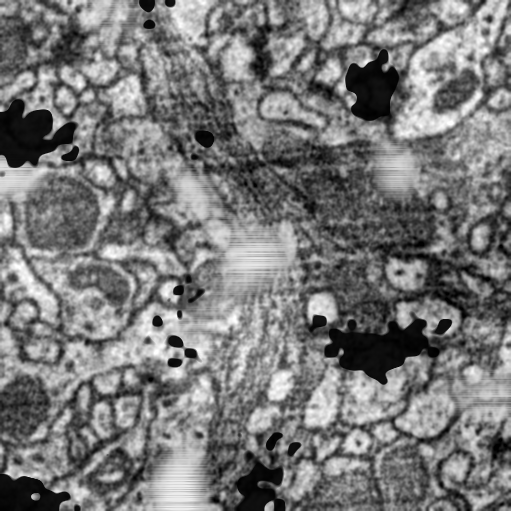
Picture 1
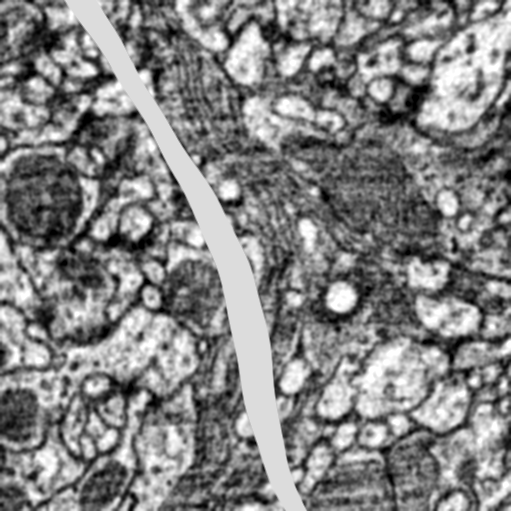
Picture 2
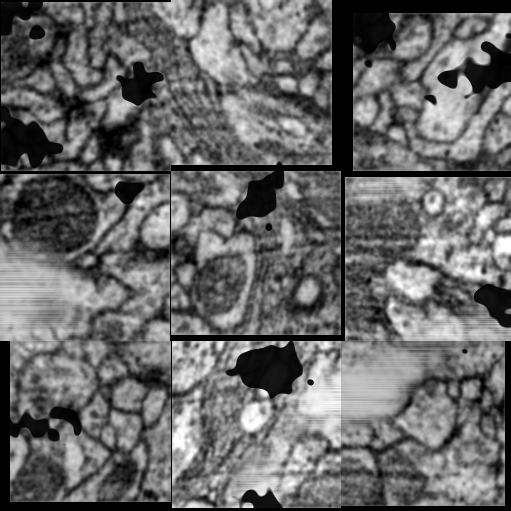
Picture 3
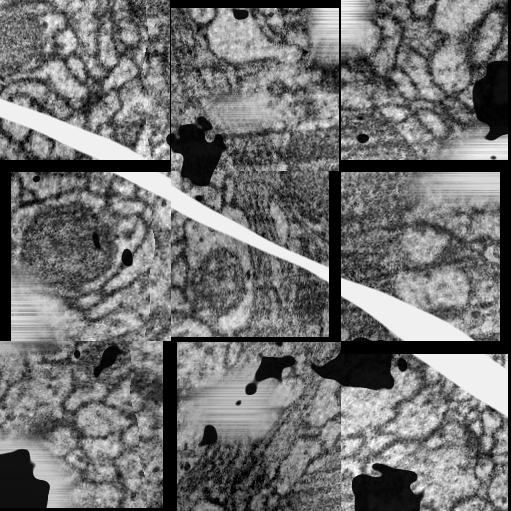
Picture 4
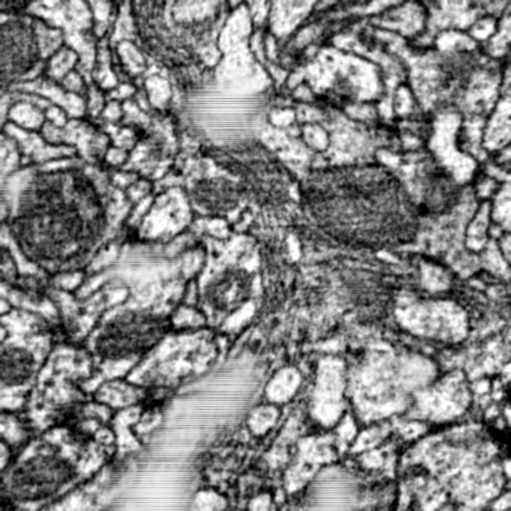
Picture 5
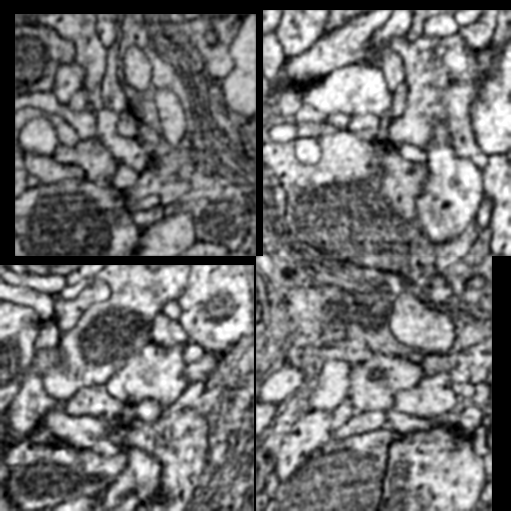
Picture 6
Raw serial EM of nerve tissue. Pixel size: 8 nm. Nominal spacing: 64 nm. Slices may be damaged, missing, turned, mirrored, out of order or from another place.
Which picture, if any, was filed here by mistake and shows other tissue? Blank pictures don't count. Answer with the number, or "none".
none

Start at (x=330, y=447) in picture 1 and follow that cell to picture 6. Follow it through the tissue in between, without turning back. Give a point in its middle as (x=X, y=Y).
(x=344, y=413)

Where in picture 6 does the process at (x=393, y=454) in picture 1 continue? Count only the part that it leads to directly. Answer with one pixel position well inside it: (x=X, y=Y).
(x=434, y=475)

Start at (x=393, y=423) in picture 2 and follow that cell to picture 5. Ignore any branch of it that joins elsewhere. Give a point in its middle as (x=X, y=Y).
(x=411, y=431)

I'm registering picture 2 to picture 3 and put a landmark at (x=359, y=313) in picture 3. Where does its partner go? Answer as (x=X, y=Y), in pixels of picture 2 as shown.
(x=390, y=309)

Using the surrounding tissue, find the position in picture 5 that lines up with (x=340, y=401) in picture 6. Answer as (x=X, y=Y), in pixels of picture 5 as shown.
(x=347, y=410)

